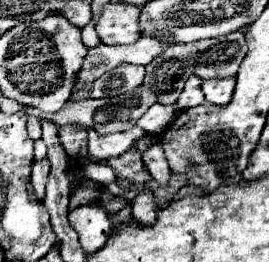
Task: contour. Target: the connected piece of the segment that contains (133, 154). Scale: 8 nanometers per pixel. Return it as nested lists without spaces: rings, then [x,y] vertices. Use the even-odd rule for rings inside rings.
[[[132,145],[125,154],[115,156],[115,158],[107,158],[101,160],[101,164],[107,164],[115,170],[117,178],[131,178],[133,180],[133,188],[131,190],[123,191],[123,196],[129,201],[132,201],[140,191],[140,188],[149,182],[149,186],[153,186],[153,192],[161,194],[163,186],[157,184],[151,178],[149,172],[144,166],[141,155],[137,152],[135,145]]]

